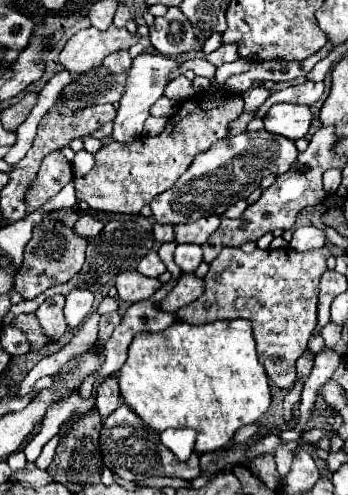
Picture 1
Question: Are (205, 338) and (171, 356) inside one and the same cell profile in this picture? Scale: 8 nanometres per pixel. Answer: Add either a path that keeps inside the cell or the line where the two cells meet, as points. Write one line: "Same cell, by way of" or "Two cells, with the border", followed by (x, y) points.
Same cell, by way of (188, 361)

